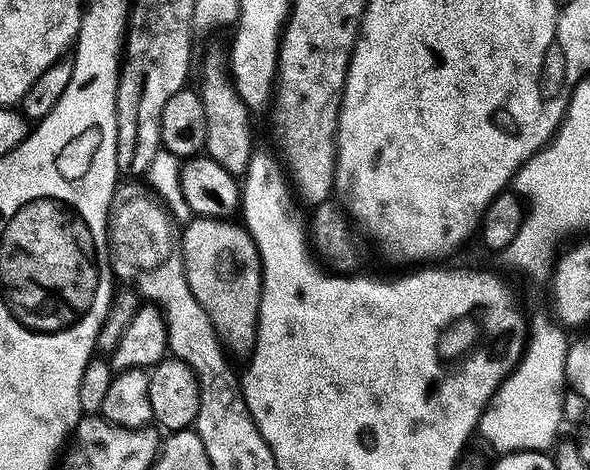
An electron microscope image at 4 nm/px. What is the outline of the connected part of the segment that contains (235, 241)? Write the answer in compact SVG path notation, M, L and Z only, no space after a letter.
M198 217L192 221L179 243L190 291L210 318L224 348L232 356L246 358L256 350L261 314L264 275L258 247L248 230L236 222Z

